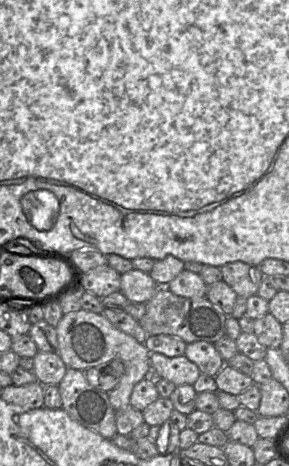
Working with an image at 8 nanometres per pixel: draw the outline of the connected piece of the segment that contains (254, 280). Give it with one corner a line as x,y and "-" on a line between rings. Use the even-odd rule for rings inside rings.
231,262
221,268
222,280
228,284
237,296
257,295
259,286
265,277
258,266
244,262

